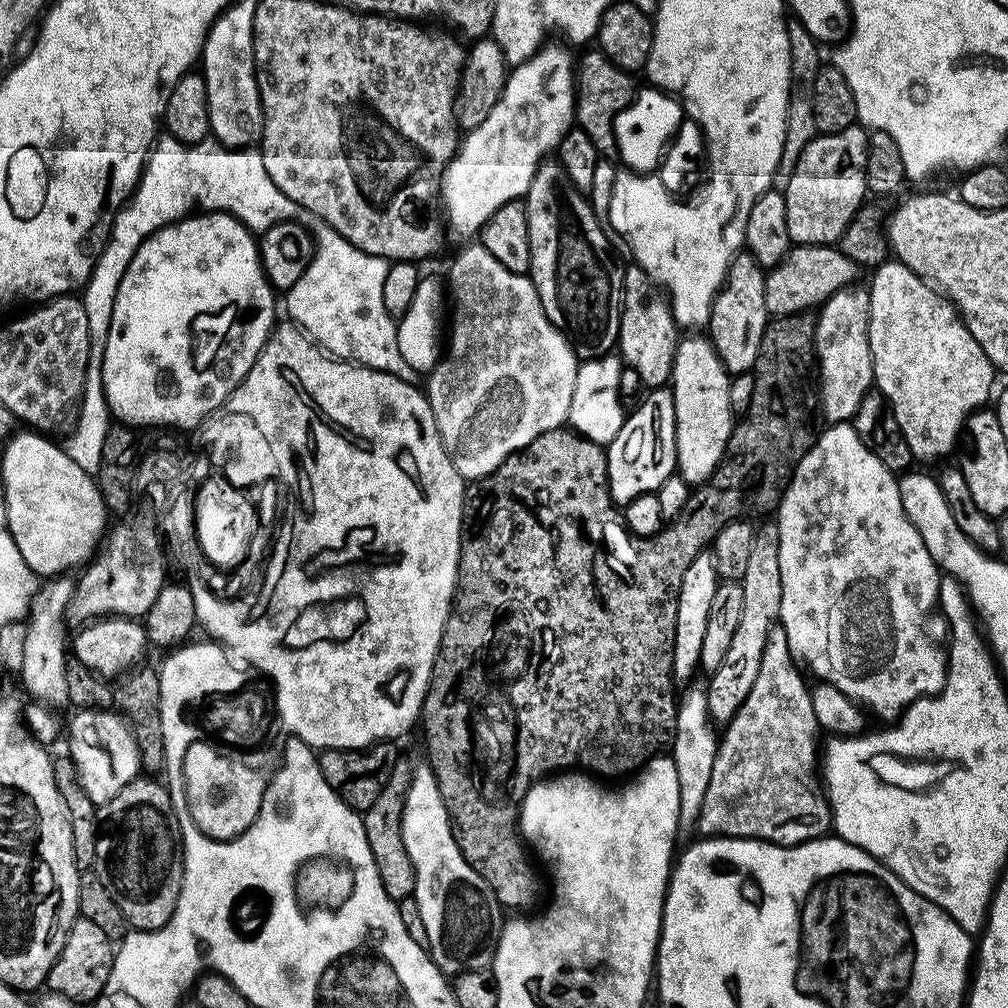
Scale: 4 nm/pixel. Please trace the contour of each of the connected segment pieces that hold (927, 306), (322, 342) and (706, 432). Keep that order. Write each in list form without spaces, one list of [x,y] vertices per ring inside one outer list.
[[[885,262],[875,269],[869,294],[869,348],[873,362],[875,387],[884,395],[898,418],[900,433],[906,438],[913,457],[940,460],[952,452],[956,439],[962,436],[973,412],[979,412],[993,395],[992,383],[998,373],[986,358],[982,346],[964,325],[955,304],[945,298],[929,281],[916,276],[904,264]]]
[[[313,219],[311,223],[310,231],[314,241],[312,260],[302,278],[298,278],[298,282],[294,282],[294,286],[286,293],[287,319],[337,360],[350,360],[353,364],[362,364],[365,368],[397,376],[407,384],[419,385],[422,380],[421,373],[415,372],[410,362],[402,358],[402,350],[398,350],[397,321],[390,314],[386,314],[386,305],[382,302],[382,282],[386,282],[389,261],[358,250],[322,220]]]
[[[704,334],[685,336],[677,343],[670,377],[676,419],[676,472],[690,486],[699,486],[712,479],[724,456],[734,427],[734,413],[728,389],[730,373],[724,369],[711,339]]]

